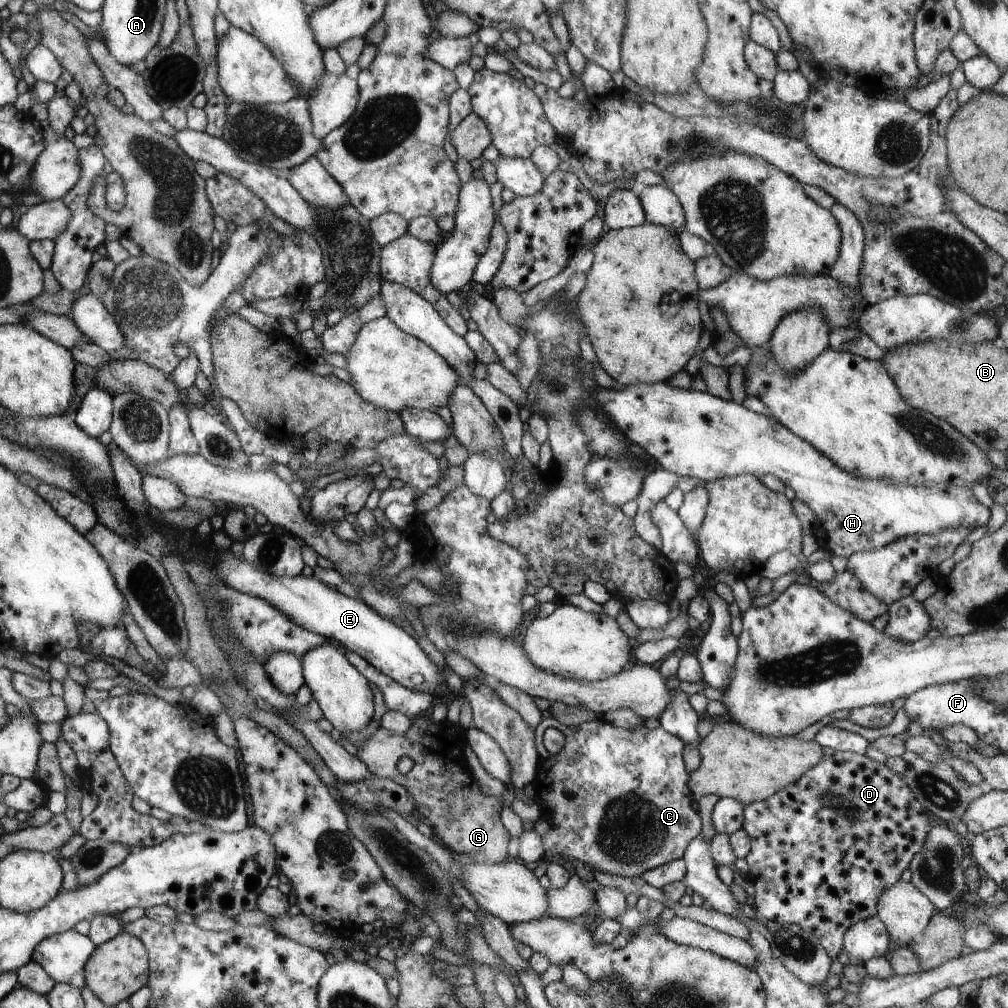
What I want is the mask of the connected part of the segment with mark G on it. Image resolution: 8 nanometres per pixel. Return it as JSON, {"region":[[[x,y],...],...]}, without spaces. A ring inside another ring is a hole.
{"region":[[[430,713],[414,717],[411,721],[404,734],[380,726],[356,756],[367,764],[373,775],[392,779],[412,795],[415,809],[430,822],[435,838],[452,854],[475,863],[501,863],[508,859],[510,834],[500,822],[502,796],[484,795],[479,789],[480,785],[462,756],[462,746],[467,741],[462,728],[453,727],[448,720],[435,722]],[[402,756],[414,760],[414,766],[407,774],[400,773],[396,767]]]}

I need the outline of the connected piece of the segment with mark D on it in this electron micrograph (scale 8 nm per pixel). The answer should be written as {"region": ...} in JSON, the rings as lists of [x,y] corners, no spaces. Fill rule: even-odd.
{"region":[[[842,751],[836,752],[833,756],[825,756],[795,783],[790,783],[763,801],[754,801],[746,805],[743,811],[745,816],[743,829],[751,840],[750,852],[745,856],[749,866],[746,877],[752,884],[755,884],[754,910],[757,918],[801,926],[820,941],[831,958],[836,957],[843,949],[843,936],[846,930],[858,921],[877,916],[877,902],[880,895],[900,880],[902,872],[909,868],[912,857],[924,846],[928,831],[931,829],[926,815],[927,810],[919,800],[916,800],[914,793],[902,778],[889,770],[885,764],[880,765],[874,762],[866,754]]]}

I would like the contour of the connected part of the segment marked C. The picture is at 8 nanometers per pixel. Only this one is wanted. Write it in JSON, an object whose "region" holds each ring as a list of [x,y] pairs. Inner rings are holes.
{"region":[[[551,716],[547,719],[542,719],[542,721],[538,723],[536,732],[538,733],[537,750],[539,753],[539,772],[533,783],[533,787],[535,788],[534,802],[538,804],[537,818],[535,821],[544,815],[547,817],[549,823],[548,832],[544,834],[543,838],[538,835],[534,828],[531,831],[524,830],[522,836],[518,836],[520,845],[518,859],[526,866],[533,867],[538,861],[544,860],[544,849],[546,848],[546,852],[561,856],[564,860],[570,860],[572,863],[584,862],[583,865],[588,869],[594,868],[594,870],[608,872],[608,874],[619,877],[640,877],[647,870],[668,864],[676,859],[682,859],[690,841],[698,837],[700,832],[702,832],[702,820],[700,819],[699,811],[692,807],[694,797],[688,786],[689,772],[683,759],[685,744],[680,738],[676,738],[676,736],[672,736],[665,730],[662,730],[662,727],[652,730],[644,725],[640,725],[639,727],[628,730],[614,726],[603,718],[586,721],[578,726],[567,726],[561,724],[555,717]],[[549,726],[556,726],[566,737],[564,748],[556,755],[548,753],[544,745],[539,743],[539,737]]]}

